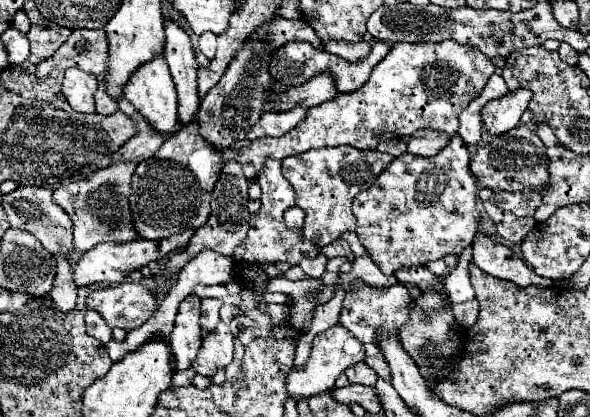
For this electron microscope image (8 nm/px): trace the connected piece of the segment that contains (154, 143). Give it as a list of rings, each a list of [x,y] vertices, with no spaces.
[[[122,97],[118,100],[119,109],[134,121],[136,126],[136,134],[126,140],[126,144],[122,144],[110,158],[110,164],[118,164],[118,162],[132,162],[132,164],[140,164],[146,158],[152,158],[158,148],[162,146],[162,142],[166,138],[162,138],[162,134],[154,134],[148,126],[146,120],[140,116],[140,113]]]

